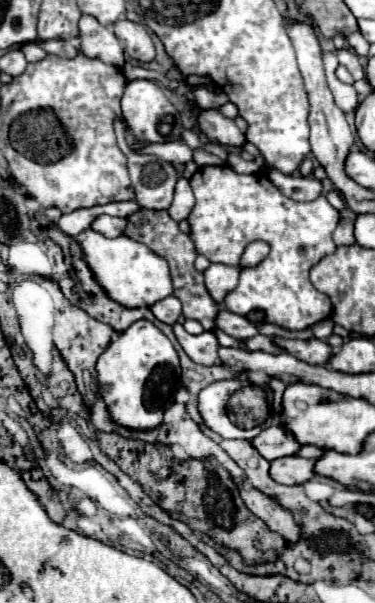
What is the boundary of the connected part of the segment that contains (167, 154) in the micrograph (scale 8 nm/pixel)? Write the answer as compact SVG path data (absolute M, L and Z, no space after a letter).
M178 139L178 141L158 143L158 145L146 145L140 153L150 153L150 155L156 155L170 163L188 163L188 161L192 161L194 149L190 149L184 143L184 139Z

